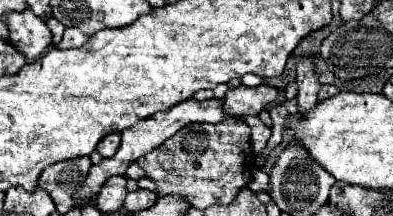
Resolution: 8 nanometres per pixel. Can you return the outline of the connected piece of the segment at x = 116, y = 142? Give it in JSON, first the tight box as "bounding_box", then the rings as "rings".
{"bounding_box":[98,134,120,158],"rings":[[[108,134],[100,144],[98,144],[98,152],[102,154],[102,158],[112,158],[116,154],[116,150],[120,148],[120,134]]]}

